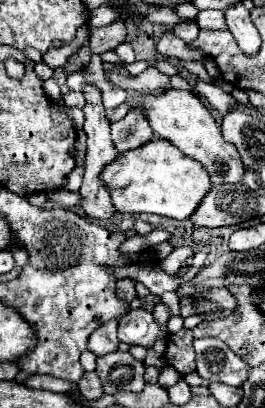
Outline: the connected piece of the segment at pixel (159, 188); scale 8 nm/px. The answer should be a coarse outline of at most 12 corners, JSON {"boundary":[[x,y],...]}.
{"boundary":[[166,140],[100,174],[122,214],[186,220],[208,172]]}

